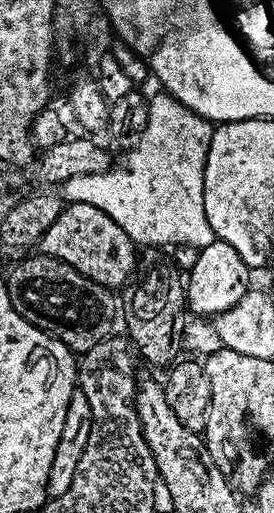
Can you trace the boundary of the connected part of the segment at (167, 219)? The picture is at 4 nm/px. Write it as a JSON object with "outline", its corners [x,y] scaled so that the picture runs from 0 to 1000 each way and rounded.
{"outline":[[[577,179],[577,189],[547,187],[540,191],[544,222],[536,224],[536,248],[522,255],[522,263],[507,271],[507,279],[493,279],[485,290],[467,292],[453,300],[456,322],[405,326],[372,337],[347,341],[274,341],[259,349],[245,349],[219,363],[215,376],[241,394],[252,396],[332,396],[332,404],[354,404],[361,411],[376,411],[376,419],[391,419],[434,439],[449,442],[449,450],[464,450],[464,458],[504,480],[526,478],[617,478],[613,481],[642,481],[653,478],[693,478],[730,489],[741,481],[755,481],[777,468],[777,452],[770,450],[770,435],[755,435],[755,419],[741,404],[741,341],[748,339],[748,320],[755,318],[755,294],[770,287],[770,271],[777,269],[781,246],[748,230],[734,228],[712,216],[686,212],[668,201],[653,201],[635,189],[613,181]]]}

